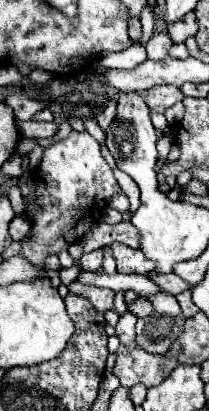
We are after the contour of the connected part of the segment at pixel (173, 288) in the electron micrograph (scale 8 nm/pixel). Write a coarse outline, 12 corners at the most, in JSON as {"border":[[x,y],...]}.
{"border":[[146,274],[168,294],[180,294],[190,286],[176,274]]}

